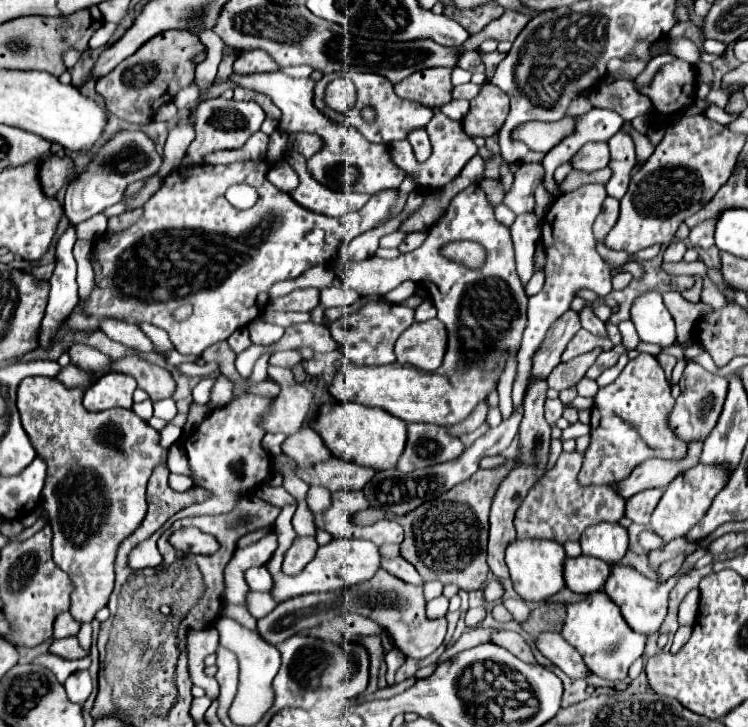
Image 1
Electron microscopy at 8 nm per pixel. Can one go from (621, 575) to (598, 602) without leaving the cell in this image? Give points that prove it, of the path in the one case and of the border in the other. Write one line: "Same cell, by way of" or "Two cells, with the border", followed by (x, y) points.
Two cells, with the border (603, 591), (612, 599), (614, 604), (618, 605), (626, 624), (634, 632), (640, 633), (646, 638)

